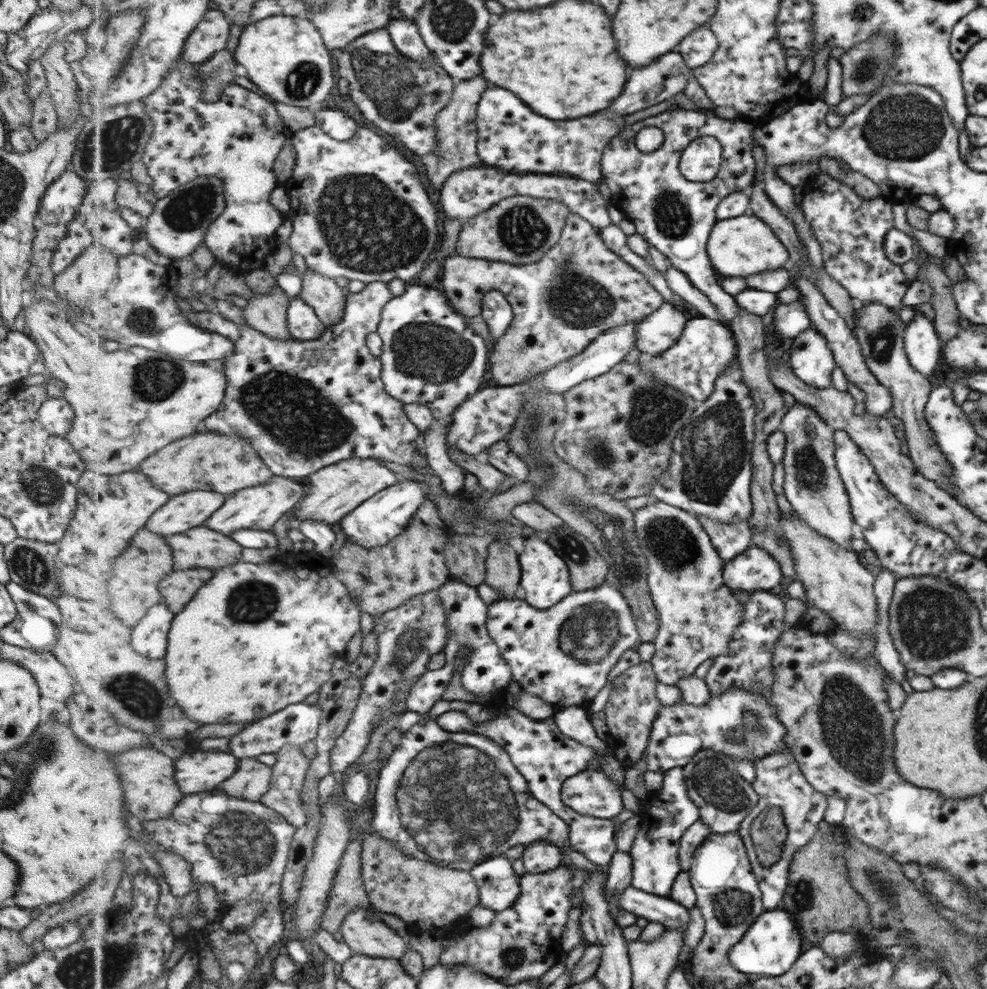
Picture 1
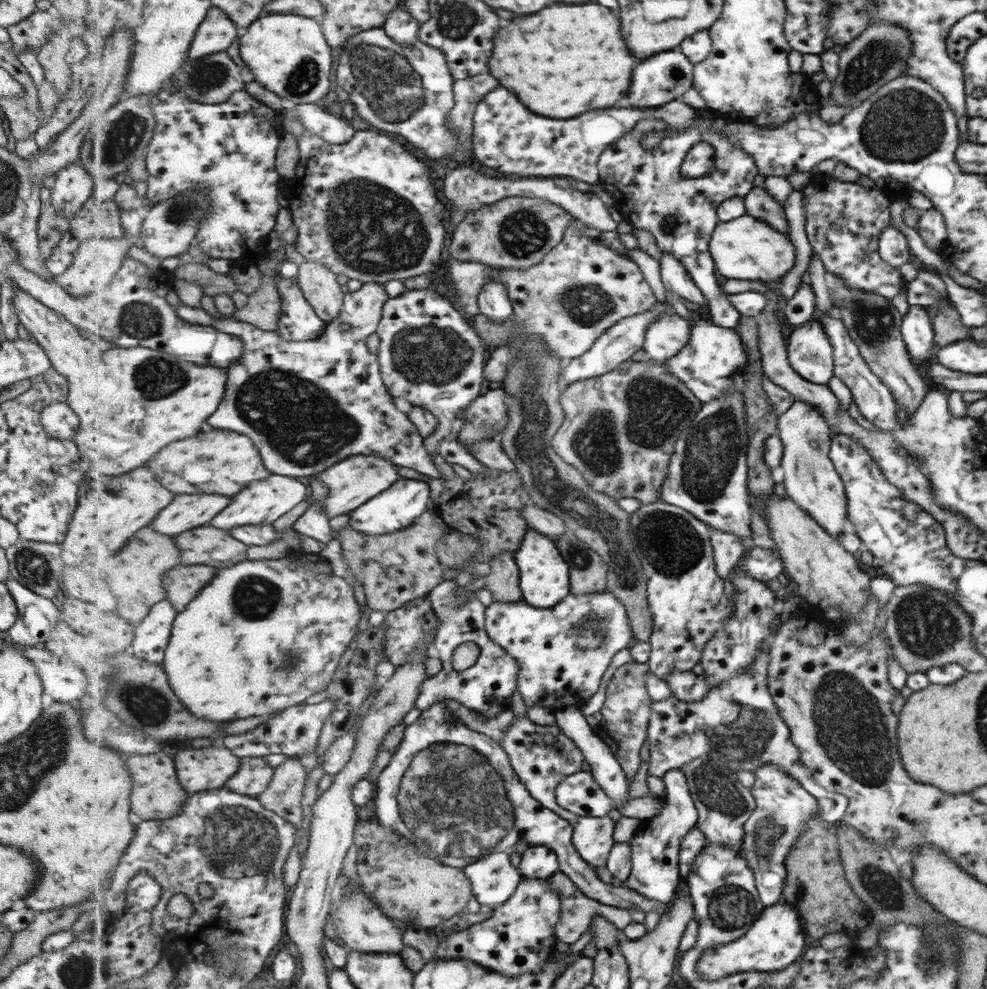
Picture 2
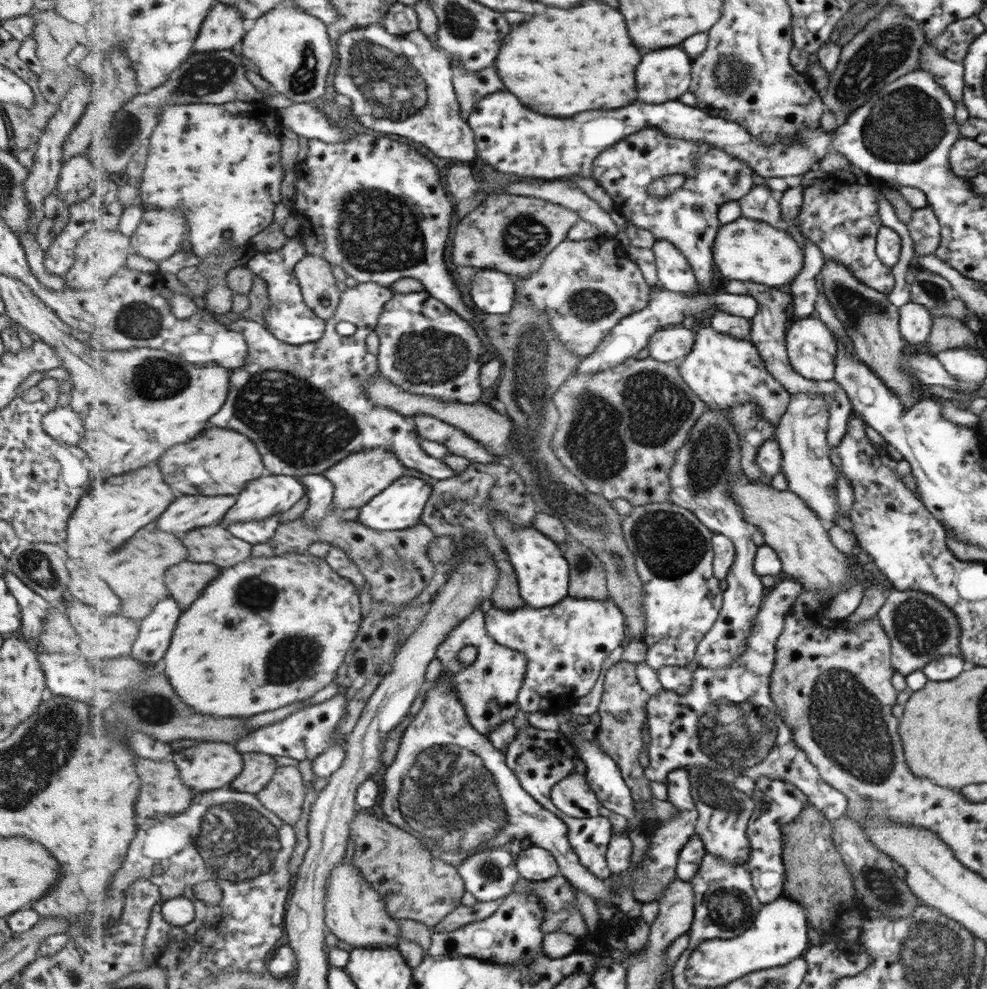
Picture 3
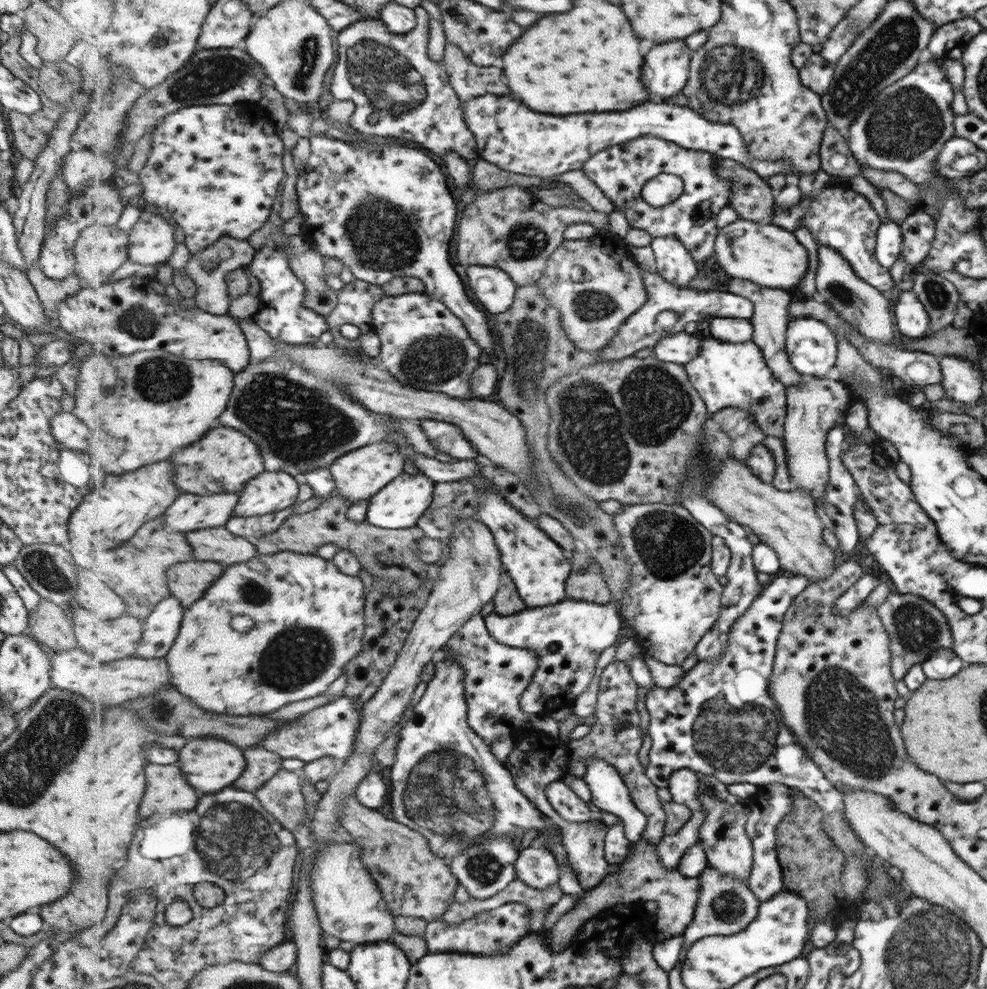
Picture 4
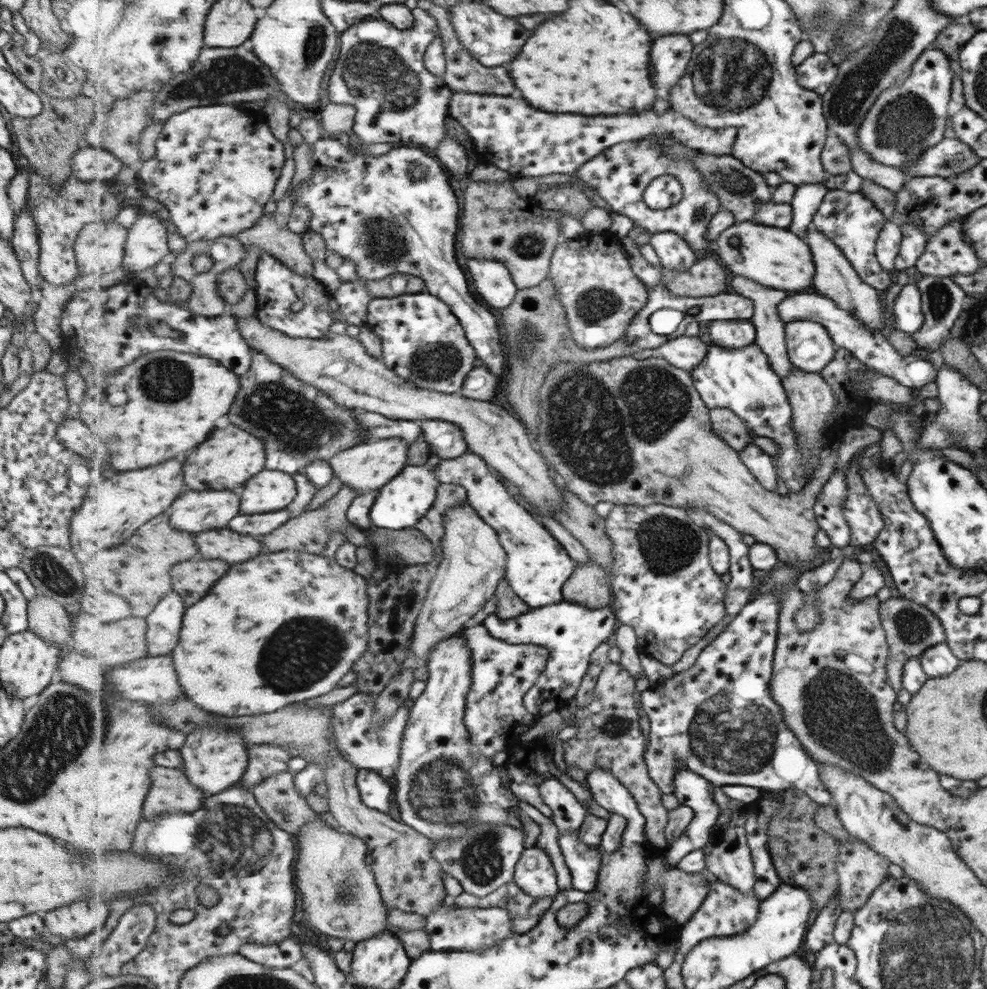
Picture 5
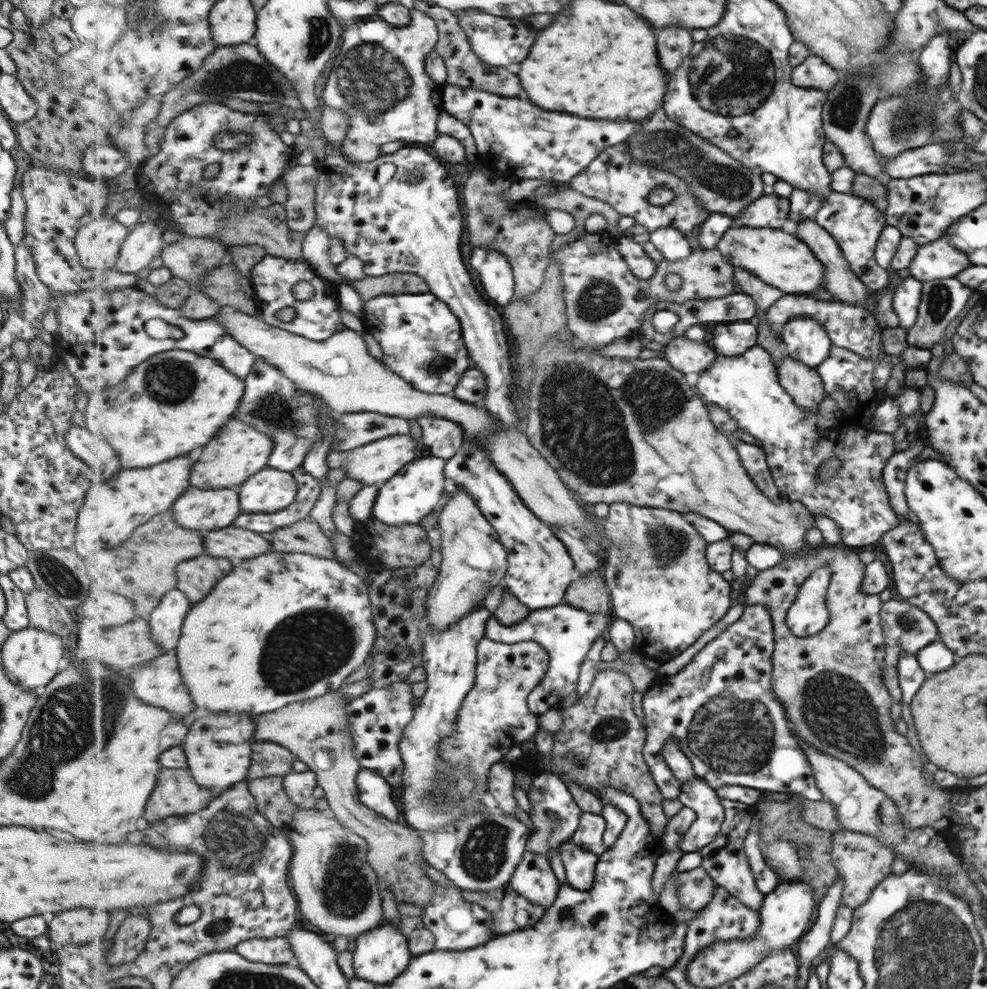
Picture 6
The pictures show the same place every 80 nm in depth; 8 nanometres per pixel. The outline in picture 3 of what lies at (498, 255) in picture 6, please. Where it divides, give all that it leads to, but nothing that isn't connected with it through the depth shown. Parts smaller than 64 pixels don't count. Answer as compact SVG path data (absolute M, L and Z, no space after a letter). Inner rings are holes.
M479 269L472 278L471 296L487 315L509 314L516 303L516 280L497 269Z

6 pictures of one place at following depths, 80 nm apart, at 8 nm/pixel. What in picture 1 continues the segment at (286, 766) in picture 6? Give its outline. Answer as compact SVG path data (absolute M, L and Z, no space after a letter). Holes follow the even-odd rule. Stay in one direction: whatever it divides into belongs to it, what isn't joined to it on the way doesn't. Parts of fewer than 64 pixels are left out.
M255 757L239 760L237 772L219 789L235 798L260 802L272 788L273 766L259 762Z

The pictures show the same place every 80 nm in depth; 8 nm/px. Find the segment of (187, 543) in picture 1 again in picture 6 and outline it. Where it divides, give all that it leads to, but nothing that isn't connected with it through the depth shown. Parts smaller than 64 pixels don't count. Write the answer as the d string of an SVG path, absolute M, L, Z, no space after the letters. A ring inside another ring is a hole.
M229 526L225 530L211 532L205 542L209 542L209 554L219 558L257 558L265 555L273 546L267 538L263 538L257 532L243 530L237 526Z

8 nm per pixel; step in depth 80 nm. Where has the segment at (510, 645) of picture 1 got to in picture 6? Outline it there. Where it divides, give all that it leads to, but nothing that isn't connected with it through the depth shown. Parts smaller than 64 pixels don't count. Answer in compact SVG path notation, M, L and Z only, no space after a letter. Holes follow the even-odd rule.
M564 602L559 606L533 610L530 615L513 626L505 626L493 615L486 627L486 637L497 643L517 644L525 641L541 643L550 655L548 672L545 673L541 684L529 695L529 708L538 715L545 714L551 709L560 710L560 702L578 688L581 666L591 652L591 646L599 637L607 636L607 630L615 618L614 614L591 614Z

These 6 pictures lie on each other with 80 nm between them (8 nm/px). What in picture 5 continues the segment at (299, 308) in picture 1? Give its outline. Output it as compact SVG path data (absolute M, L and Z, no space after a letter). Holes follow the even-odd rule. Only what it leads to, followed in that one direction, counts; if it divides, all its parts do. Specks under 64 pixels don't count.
M264 251L256 268L256 292L258 293L257 316L272 329L280 330L293 338L326 339L331 326L336 322L336 312L329 306L330 293L333 293L321 281L303 276L291 270L281 259ZM303 302L302 309L293 313L291 306Z

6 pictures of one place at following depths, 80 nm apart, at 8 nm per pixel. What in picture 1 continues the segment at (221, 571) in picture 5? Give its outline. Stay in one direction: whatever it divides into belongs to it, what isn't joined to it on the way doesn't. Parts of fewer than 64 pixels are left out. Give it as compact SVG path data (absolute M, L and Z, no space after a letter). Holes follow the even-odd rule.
M193 568L193 570L177 570L161 582L161 594L165 596L165 603L175 613L183 612L183 609L193 600L199 588L203 588L213 578L211 570L205 568Z

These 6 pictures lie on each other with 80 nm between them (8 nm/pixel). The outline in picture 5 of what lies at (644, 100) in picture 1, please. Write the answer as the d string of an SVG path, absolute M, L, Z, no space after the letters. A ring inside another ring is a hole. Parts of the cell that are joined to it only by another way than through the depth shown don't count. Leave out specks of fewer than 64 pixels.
M669 34L653 44L653 80L657 88L673 88L685 76L693 58L693 42L683 34Z

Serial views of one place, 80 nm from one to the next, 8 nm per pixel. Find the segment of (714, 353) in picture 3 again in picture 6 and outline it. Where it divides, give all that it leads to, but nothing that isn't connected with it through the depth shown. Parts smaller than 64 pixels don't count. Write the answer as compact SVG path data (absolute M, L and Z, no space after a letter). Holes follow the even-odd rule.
M755 345L739 356L725 356L718 353L716 362L710 370L699 373L697 390L701 397L718 407L728 410L739 428L759 440L764 452L773 484L782 498L799 501L813 516L823 516L833 520L841 531L841 544L846 547L861 548L878 543L887 533L897 527L897 518L887 504L887 496L881 484L881 468L885 460L893 454L893 437L890 433L878 431L872 417L877 405L885 399L885 382L891 374L891 368L903 362L904 368L926 366L930 359L929 349L907 347L899 356L883 353L876 359L862 357L853 351L832 346L827 356L816 366L824 387L824 400L814 410L806 411L797 406L779 383L772 355L759 345ZM828 458L840 460L840 468L831 479L816 481L817 472L823 468Z

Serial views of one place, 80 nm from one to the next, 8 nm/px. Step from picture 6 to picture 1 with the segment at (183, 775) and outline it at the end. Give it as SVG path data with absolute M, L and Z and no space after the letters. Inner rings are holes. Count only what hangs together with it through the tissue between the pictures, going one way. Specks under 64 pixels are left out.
M140 746L119 754L115 762L123 778L125 798L131 804L131 812L143 822L171 816L175 806L183 800L185 794L176 781L175 761L163 752L152 746Z

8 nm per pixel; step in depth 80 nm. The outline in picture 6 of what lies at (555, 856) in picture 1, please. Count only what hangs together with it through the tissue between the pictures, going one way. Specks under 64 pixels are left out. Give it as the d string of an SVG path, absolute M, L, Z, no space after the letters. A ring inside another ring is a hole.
M536 852L524 854L524 860L509 883L518 894L546 909L553 906L560 892L559 880L549 858Z

